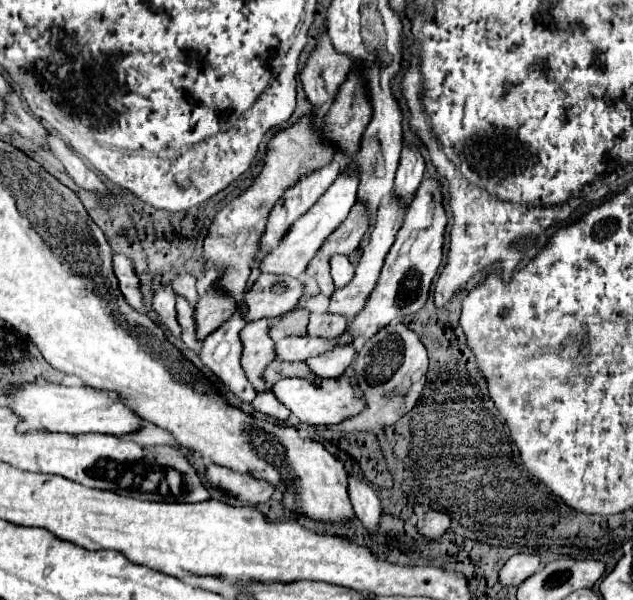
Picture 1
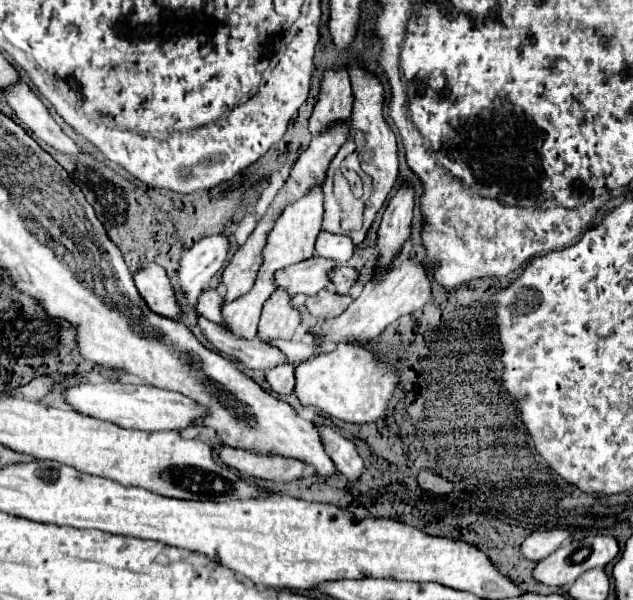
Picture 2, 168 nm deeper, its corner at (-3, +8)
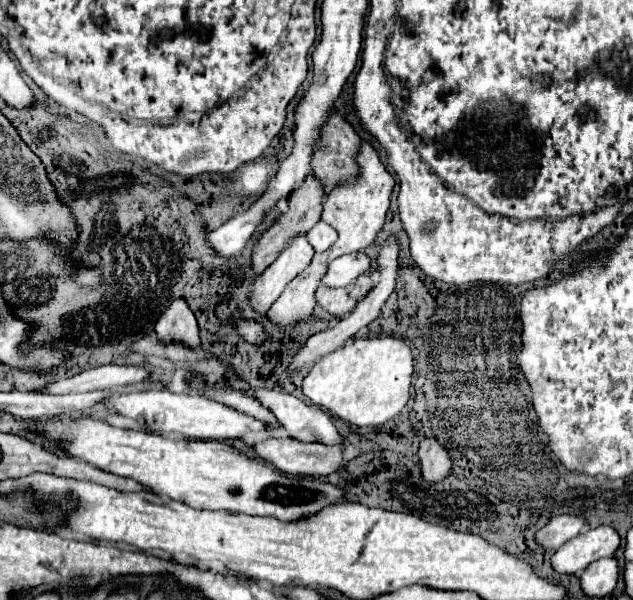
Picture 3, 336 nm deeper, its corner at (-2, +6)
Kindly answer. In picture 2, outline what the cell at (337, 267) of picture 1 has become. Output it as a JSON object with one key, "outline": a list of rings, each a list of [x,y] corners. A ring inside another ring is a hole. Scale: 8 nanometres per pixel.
{"outline":[[[321,231],[317,235],[315,251],[319,257],[331,257],[337,263],[347,263],[353,255],[353,249],[353,241],[345,235],[335,235],[327,231]]]}

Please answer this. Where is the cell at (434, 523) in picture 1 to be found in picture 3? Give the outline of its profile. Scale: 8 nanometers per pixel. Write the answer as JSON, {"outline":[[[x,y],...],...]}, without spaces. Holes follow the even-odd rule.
{"outline":[[[422,439],[420,441],[420,467],[422,467],[422,479],[430,483],[444,481],[452,471],[452,461],[446,453],[446,449],[436,439]]]}

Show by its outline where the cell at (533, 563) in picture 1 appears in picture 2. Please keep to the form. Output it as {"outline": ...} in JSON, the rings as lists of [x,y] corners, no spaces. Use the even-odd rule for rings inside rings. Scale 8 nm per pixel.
{"outline":[[[551,527],[551,529],[543,529],[543,531],[533,531],[523,541],[521,553],[527,559],[541,561],[547,555],[551,555],[555,549],[559,549],[563,543],[567,543],[569,539],[571,539],[571,533],[565,527]]]}

